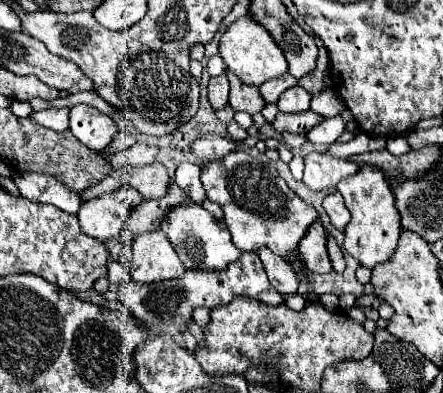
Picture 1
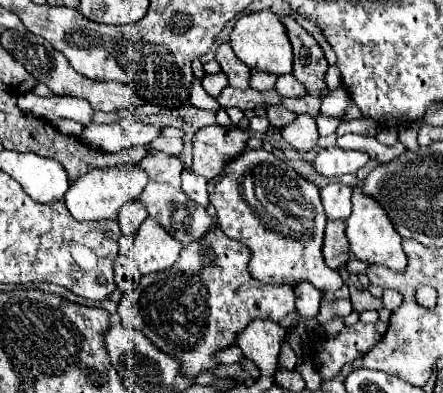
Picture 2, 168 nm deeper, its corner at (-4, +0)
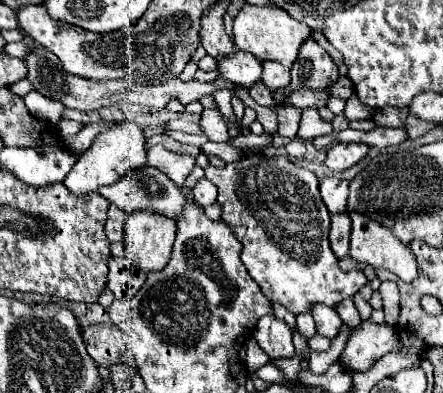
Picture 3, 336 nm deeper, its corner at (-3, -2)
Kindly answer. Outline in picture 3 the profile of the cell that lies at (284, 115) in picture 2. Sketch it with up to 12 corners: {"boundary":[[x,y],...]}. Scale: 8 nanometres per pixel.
{"boundary":[[255,82],[249,94],[257,104],[277,108],[271,90]]}

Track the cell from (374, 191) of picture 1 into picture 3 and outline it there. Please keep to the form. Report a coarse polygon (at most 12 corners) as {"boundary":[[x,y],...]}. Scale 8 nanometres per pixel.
{"boundary":[[351,212],[349,256],[417,278],[415,254],[389,228]]}

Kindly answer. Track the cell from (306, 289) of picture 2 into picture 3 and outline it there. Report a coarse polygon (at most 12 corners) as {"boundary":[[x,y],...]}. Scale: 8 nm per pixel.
{"boundary":[[313,308],[317,334],[333,340],[343,320],[333,308]]}

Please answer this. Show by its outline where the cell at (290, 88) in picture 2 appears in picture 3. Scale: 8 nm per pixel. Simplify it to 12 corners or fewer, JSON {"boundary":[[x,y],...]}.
{"boundary":[[263,60],[261,80],[269,90],[291,82],[279,62]]}

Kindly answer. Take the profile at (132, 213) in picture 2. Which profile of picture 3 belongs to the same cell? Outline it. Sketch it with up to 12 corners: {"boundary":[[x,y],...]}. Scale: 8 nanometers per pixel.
{"boundary":[[111,204],[105,234],[111,242],[123,242],[123,218],[127,212]]}

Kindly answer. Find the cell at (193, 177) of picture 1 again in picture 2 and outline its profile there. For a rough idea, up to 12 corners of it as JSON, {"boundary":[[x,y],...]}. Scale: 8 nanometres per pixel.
{"boundary":[[194,170],[182,172],[182,190],[192,202],[208,206],[206,180]]}

